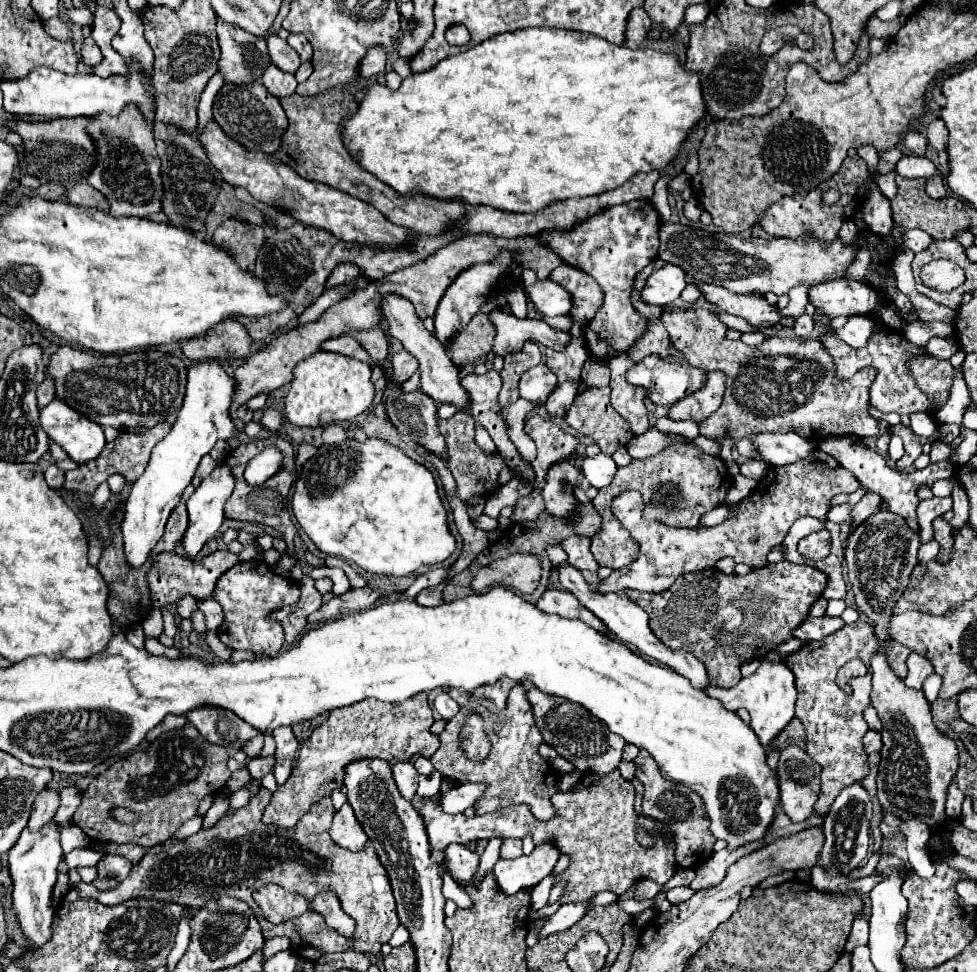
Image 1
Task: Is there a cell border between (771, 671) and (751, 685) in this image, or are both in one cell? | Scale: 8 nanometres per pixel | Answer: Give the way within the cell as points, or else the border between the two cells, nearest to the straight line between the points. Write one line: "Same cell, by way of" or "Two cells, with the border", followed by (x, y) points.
Same cell, by way of (761, 678)

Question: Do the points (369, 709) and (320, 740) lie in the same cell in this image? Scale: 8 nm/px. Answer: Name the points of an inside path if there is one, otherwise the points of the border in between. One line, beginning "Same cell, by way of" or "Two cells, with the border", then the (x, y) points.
Same cell, by way of (346, 723)

